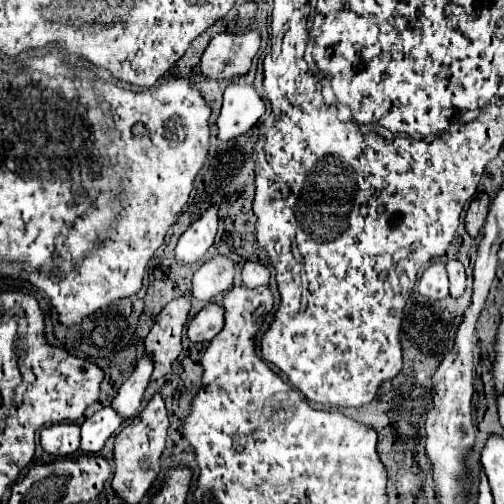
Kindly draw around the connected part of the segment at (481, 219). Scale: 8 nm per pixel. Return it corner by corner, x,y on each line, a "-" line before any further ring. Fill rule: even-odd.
479,193
469,209
467,209
467,217
465,217
465,229
471,237
477,237
483,223
485,223
485,217
487,217
487,209
489,209
489,195
487,193

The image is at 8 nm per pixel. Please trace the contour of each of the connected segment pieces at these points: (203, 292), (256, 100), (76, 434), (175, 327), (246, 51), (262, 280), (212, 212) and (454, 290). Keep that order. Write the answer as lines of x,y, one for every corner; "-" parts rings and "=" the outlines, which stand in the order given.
217,255
209,261
205,261
193,275
193,297
197,301
215,301
221,295
225,295
225,291
229,287
233,287
233,279
235,279
235,267
233,261
225,255
=
231,83
225,89
225,101
217,119
219,141
231,141
247,133
265,115
265,99
253,85
=
55,423
41,431
41,445
53,455
69,455
79,449
81,425
79,423
=
191,293
169,301
165,309
155,317
155,323
145,339
145,349
149,355
153,355
153,381
163,377
171,371
171,365
175,363
177,355
181,353
181,333
187,323
187,315
191,309
=
223,31
209,41
201,57
201,71
209,79
235,79
245,75
259,51
259,43
259,31
=
247,261
243,265
243,283
247,287
259,287
269,285
269,269
261,261
=
211,203
199,219
195,219
187,231
179,237
177,243
177,259
185,263
195,263
197,259
203,259
207,249
213,245
213,239
217,235
217,225
219,225
219,205
=
449,259
447,261
447,273
449,273
451,297
459,297
463,293
463,289
465,289
465,269
463,269
461,261

